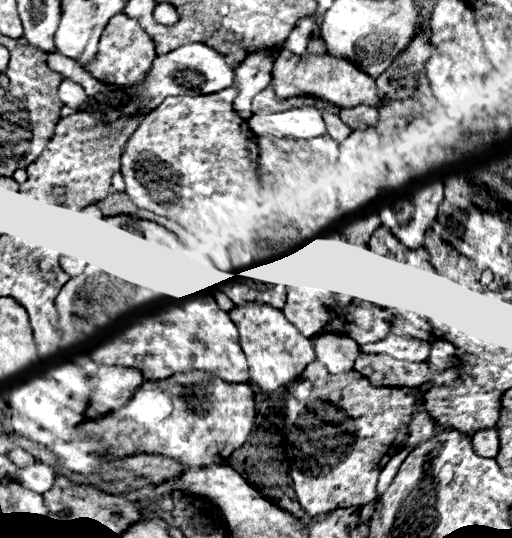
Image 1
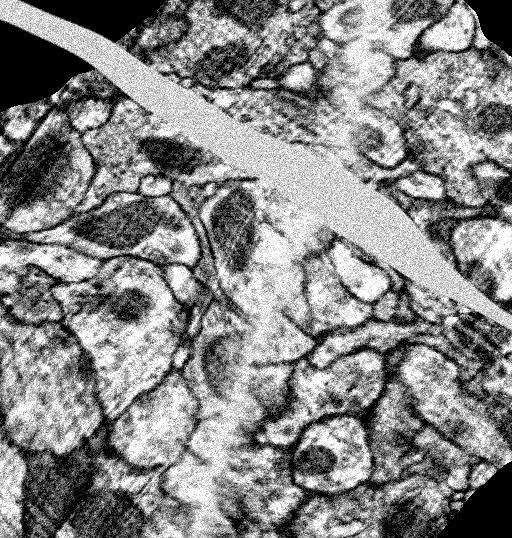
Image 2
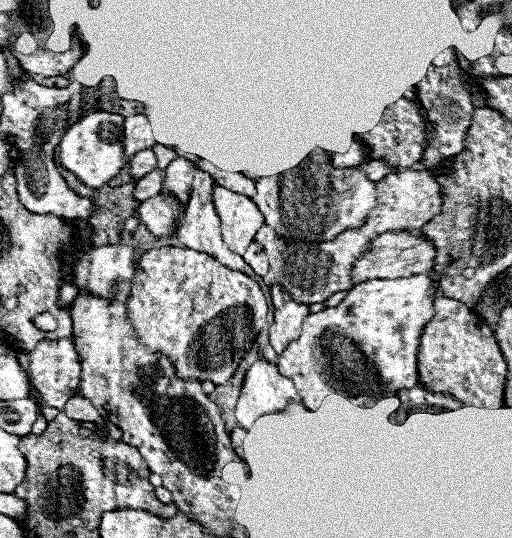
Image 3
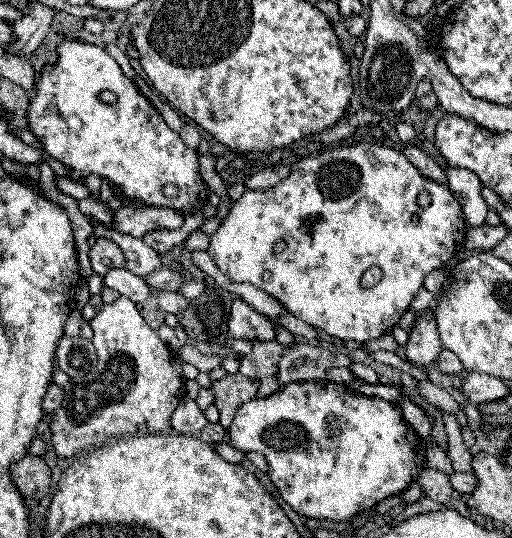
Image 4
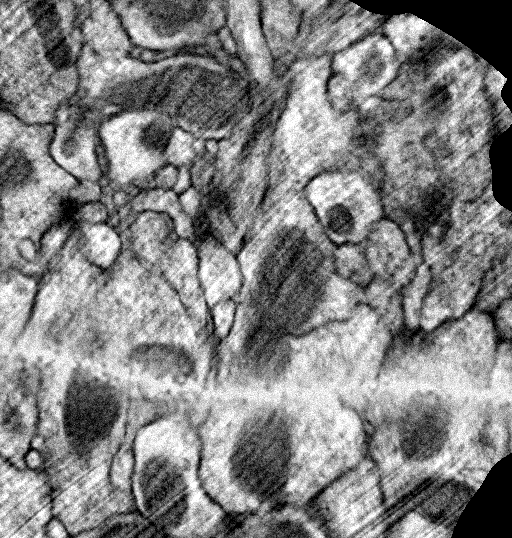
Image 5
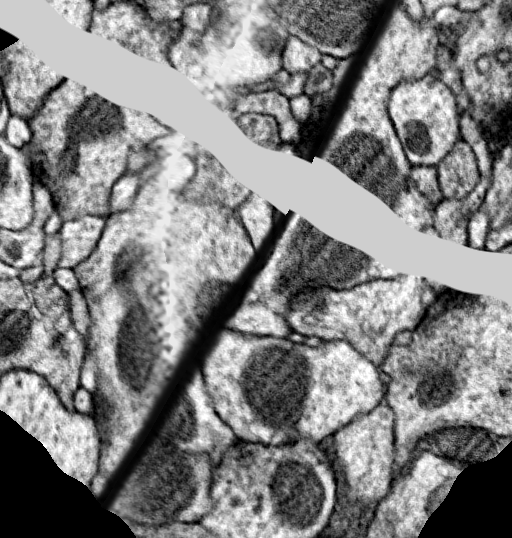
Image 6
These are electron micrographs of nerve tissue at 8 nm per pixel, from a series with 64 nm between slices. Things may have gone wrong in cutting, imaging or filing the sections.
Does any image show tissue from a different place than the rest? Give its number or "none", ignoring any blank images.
4

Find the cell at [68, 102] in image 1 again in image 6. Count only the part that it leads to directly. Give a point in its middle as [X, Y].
[66, 277]

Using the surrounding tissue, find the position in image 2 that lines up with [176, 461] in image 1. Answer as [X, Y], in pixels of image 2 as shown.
[7, 395]

